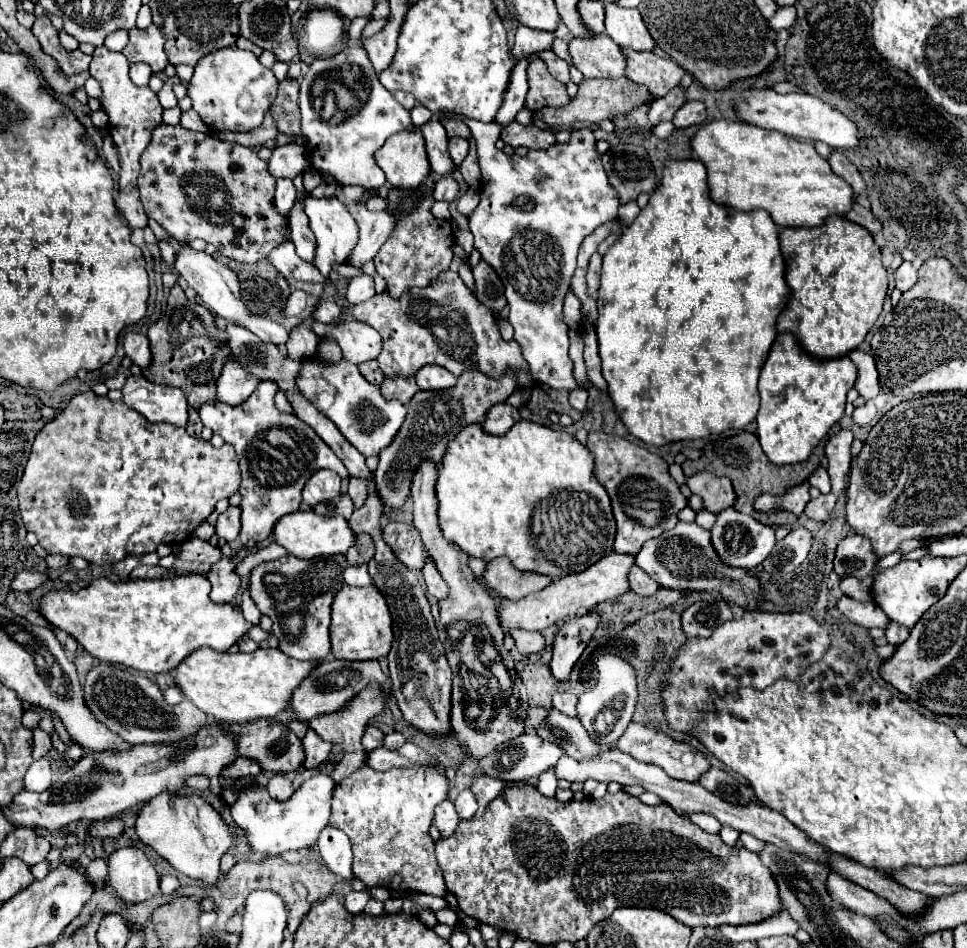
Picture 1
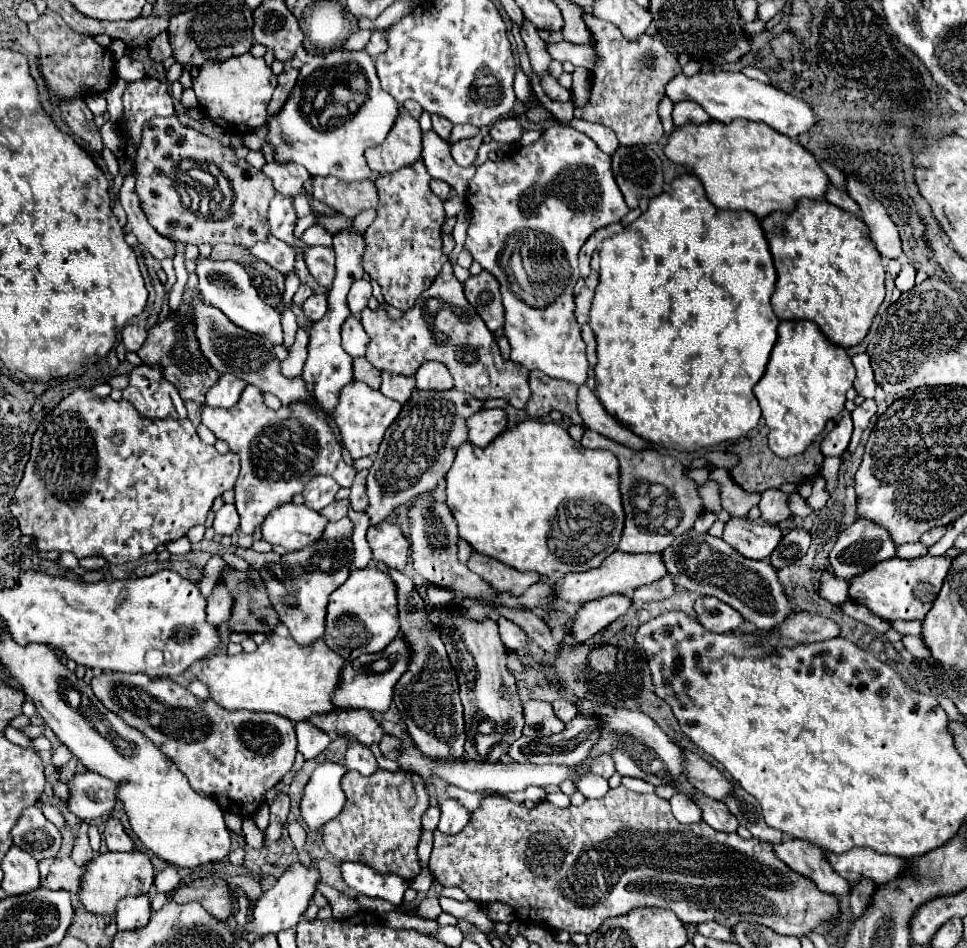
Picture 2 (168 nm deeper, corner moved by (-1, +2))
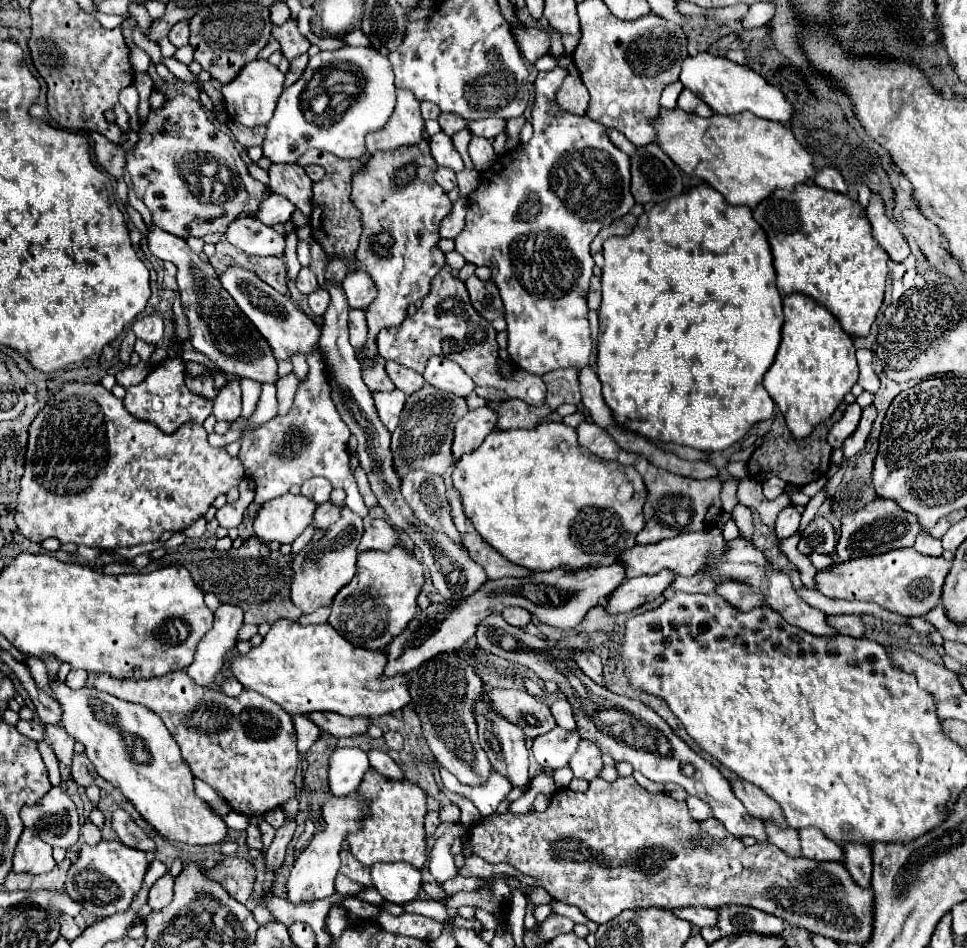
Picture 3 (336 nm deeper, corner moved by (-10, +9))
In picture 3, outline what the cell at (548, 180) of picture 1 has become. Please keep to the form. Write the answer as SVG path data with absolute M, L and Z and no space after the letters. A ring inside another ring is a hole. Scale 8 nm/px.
M558 67L554 71L542 71L538 73L536 81L534 81L534 91L536 91L536 101L532 107L532 125L534 125L534 135L528 143L518 145L514 151L502 155L498 159L498 163L494 165L492 171L488 171L480 183L480 187L470 195L470 209L466 215L466 227L464 231L454 239L456 241L456 251L470 263L474 265L488 265L492 269L492 279L500 289L500 297L504 303L504 311L506 311L506 323L508 323L508 353L512 357L512 361L526 369L528 373L534 375L544 375L548 371L554 369L562 369L562 367L588 367L588 359L592 353L592 337L590 337L590 327L588 327L588 305L586 305L586 293L588 293L588 281L592 277L592 255L590 255L590 243L592 239L598 235L598 231L606 225L610 225L612 221L624 217L626 213L630 213L630 209L634 207L634 197L630 193L630 159L626 153L622 153L610 139L606 133L606 127L598 121L592 121L586 115L574 115L574 113L566 113L558 107L556 103L556 91L562 85L562 79L568 75L566 69ZM540 235L540 255L536 257L536 237ZM532 273L540 273L540 283L534 283Z

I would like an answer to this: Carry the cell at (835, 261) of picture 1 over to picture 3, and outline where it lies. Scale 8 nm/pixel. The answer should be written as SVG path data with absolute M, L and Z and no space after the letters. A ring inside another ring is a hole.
M812 183L812 185L796 185L792 193L776 191L768 199L764 199L752 213L768 235L768 243L774 255L778 291L782 295L802 293L812 297L840 321L842 329L850 337L868 335L884 301L888 255L882 247L878 247L876 239L872 237L870 221L866 219L864 207L844 193L826 191Z

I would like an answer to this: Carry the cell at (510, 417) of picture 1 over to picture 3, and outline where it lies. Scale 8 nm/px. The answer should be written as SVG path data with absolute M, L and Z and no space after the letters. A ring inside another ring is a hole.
M480 407L468 411L454 427L454 443L452 443L452 453L454 461L460 459L460 455L470 453L478 449L484 439L496 429L496 417L498 413L490 407Z

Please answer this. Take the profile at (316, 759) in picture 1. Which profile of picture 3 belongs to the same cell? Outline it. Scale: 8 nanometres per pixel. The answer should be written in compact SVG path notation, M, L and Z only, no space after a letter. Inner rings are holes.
M294 715L292 719L294 719L296 735L298 735L298 751L306 753L310 749L310 745L318 741L318 737L320 737L322 731L306 715Z

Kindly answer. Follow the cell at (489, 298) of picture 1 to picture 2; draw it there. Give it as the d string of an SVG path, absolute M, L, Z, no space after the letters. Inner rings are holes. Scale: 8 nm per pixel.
M483 270L477 276L469 276L463 282L465 288L465 298L469 304L477 310L485 326L495 332L503 326L503 306L501 306L501 294L499 294L499 282Z

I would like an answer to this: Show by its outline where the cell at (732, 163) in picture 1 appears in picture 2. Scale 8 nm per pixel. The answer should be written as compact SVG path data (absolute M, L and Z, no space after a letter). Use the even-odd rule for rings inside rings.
M711 120L701 126L677 126L669 134L663 152L671 162L687 166L701 180L711 204L721 210L747 210L757 218L763 218L763 214L771 214L773 210L789 212L793 210L799 198L823 198L829 184L827 174L799 142L789 140L785 138L785 134L777 134L769 126L761 126L757 122L753 124L745 120L733 120L729 124L719 124Z

